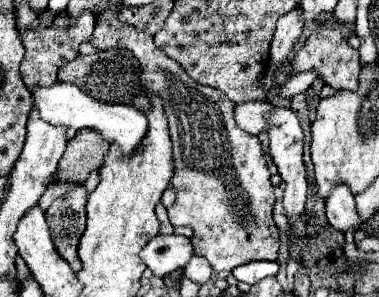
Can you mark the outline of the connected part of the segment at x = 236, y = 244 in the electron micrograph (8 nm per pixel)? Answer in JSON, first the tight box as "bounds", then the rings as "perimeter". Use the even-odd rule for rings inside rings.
{"bounds":[111,18,279,274],"perimeter":[[[117,18],[111,22],[113,30],[121,34],[121,48],[133,52],[133,56],[141,64],[141,82],[143,86],[161,96],[165,104],[165,112],[169,118],[171,142],[173,142],[173,160],[175,160],[175,176],[171,178],[171,188],[175,190],[175,204],[167,210],[169,220],[173,226],[191,226],[193,228],[193,248],[195,254],[205,256],[211,268],[217,274],[227,274],[235,266],[241,266],[251,260],[277,260],[279,256],[279,230],[273,220],[273,204],[275,194],[269,182],[269,168],[261,150],[261,142],[257,136],[243,132],[235,124],[233,108],[237,106],[231,102],[221,90],[201,86],[187,76],[187,72],[171,60],[163,50],[159,50],[153,42],[153,36],[135,30],[133,26],[121,24]]]}

